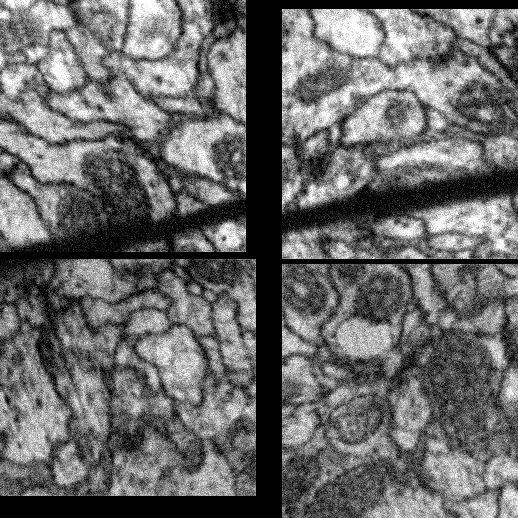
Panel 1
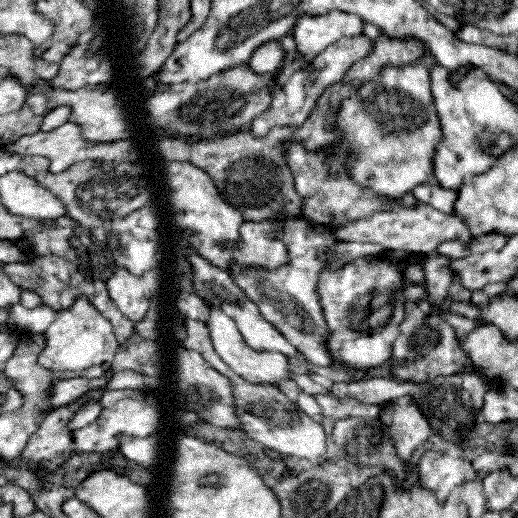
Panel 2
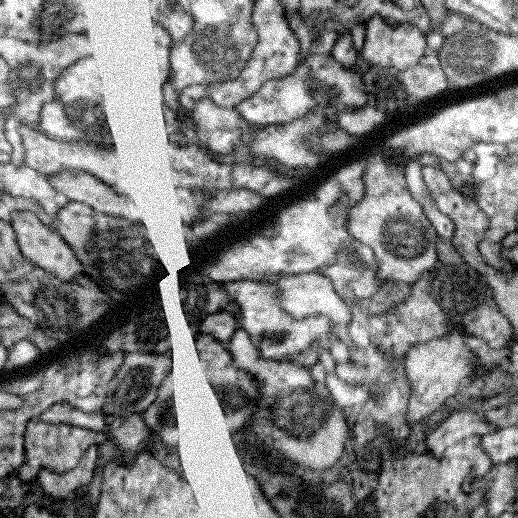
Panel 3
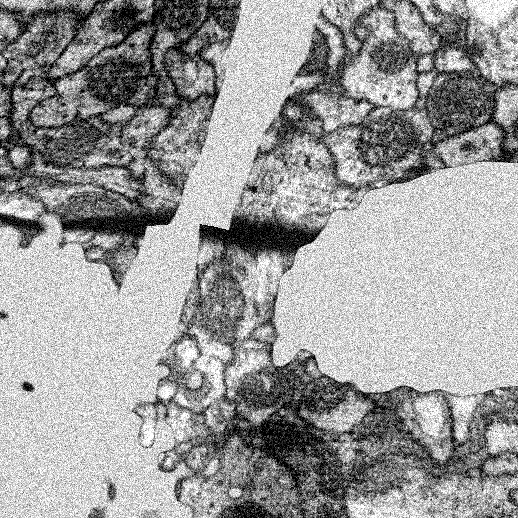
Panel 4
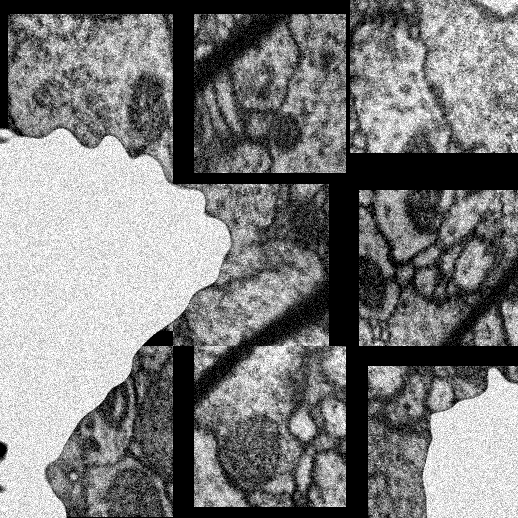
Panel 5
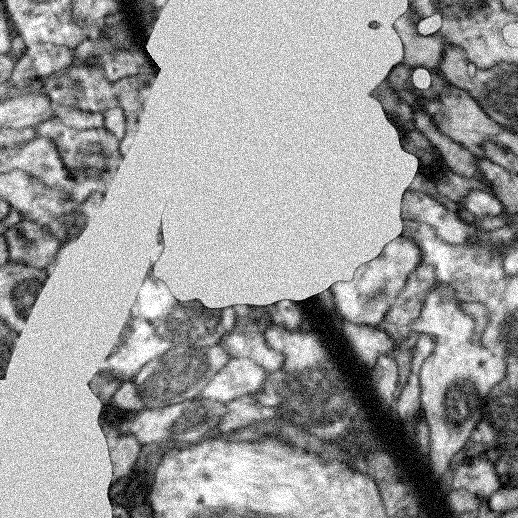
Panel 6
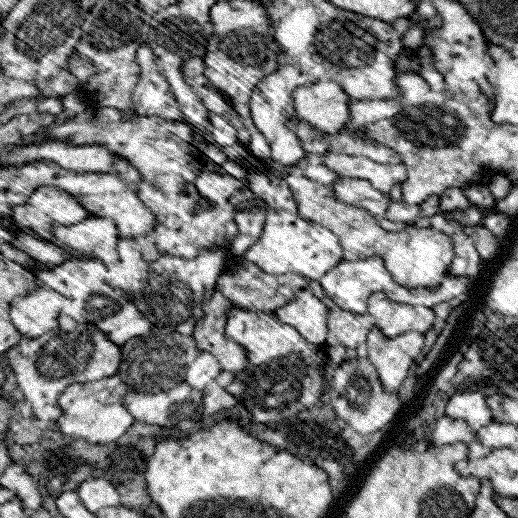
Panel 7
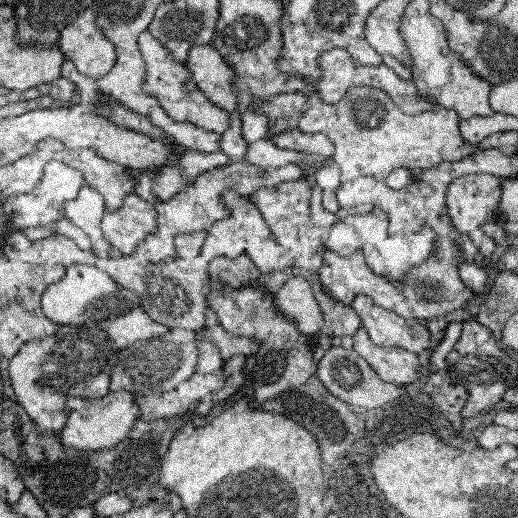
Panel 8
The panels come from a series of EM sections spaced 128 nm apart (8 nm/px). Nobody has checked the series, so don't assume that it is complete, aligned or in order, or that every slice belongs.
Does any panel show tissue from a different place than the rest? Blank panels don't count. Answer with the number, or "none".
5

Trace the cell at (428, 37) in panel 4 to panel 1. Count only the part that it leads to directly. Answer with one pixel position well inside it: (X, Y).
(349, 28)

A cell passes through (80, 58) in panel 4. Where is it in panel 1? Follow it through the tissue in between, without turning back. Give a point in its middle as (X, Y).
(12, 36)

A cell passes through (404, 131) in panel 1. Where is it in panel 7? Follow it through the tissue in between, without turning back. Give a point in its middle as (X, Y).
(319, 41)

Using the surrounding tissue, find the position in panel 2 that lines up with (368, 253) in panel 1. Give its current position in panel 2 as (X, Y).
(362, 277)

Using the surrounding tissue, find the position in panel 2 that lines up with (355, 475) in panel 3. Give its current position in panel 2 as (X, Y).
(351, 455)

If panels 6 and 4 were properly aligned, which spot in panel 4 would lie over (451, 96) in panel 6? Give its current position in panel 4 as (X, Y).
(486, 115)

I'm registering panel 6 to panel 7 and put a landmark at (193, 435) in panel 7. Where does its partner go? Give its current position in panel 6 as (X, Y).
(211, 438)

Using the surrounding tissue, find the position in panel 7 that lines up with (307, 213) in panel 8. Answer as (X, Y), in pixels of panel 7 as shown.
(369, 219)

